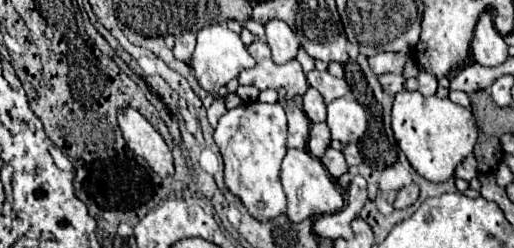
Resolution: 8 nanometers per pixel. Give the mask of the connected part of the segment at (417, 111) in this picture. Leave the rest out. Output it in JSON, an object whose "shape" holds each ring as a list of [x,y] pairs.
{"shape":[[[400,91],[394,97],[392,107],[392,131],[398,147],[408,157],[410,165],[430,181],[446,181],[454,175],[456,165],[468,157],[474,149],[478,127],[474,115],[452,103],[450,99],[440,99],[436,95],[424,97],[418,91]]]}

